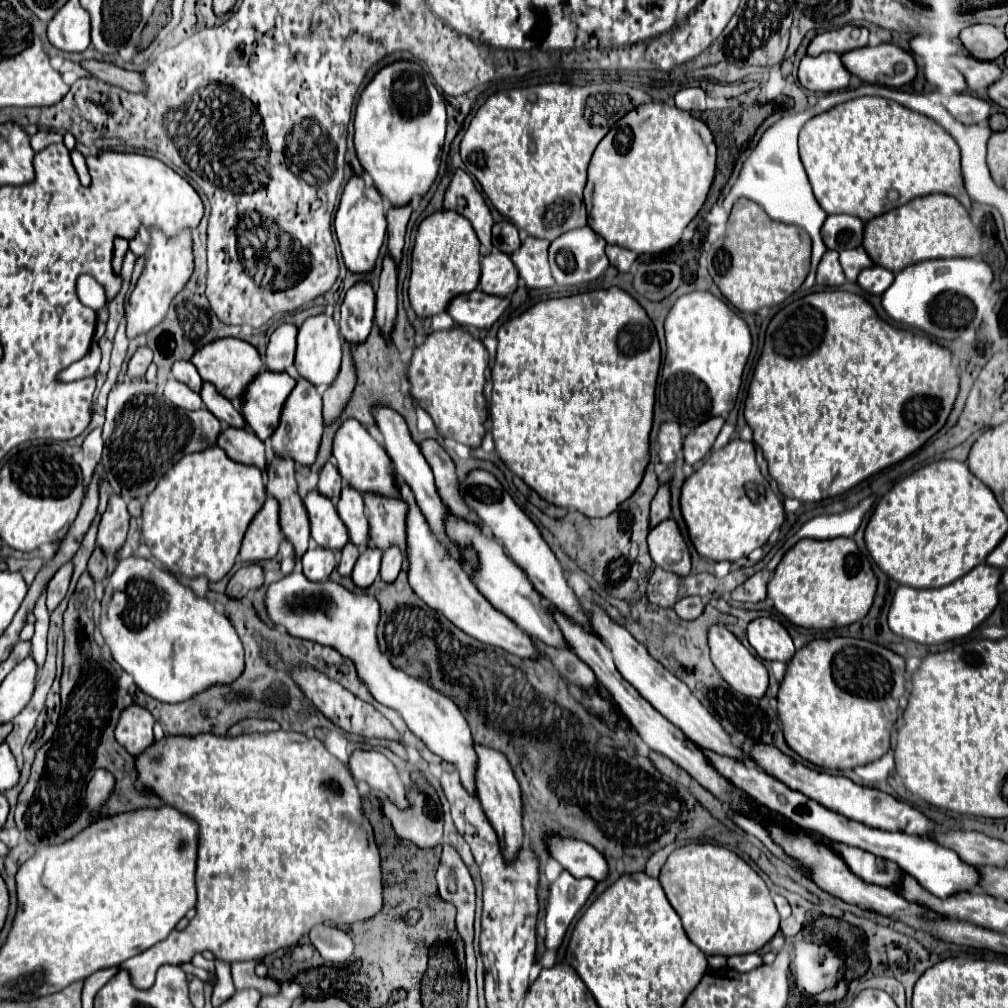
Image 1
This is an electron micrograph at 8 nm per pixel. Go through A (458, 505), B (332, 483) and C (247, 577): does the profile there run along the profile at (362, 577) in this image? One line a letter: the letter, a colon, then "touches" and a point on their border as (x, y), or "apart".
A: apart
B: apart
C: apart

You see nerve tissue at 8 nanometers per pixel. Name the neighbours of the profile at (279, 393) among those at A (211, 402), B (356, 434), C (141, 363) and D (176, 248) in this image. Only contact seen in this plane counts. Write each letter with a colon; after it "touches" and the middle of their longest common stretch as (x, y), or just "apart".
A: touches (244, 419)
B: apart
C: apart
D: apart

